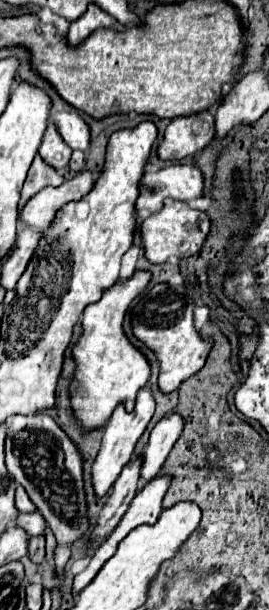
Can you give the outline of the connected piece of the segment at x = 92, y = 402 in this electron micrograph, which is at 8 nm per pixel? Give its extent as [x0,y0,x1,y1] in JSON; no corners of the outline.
[69,272,151,432]

